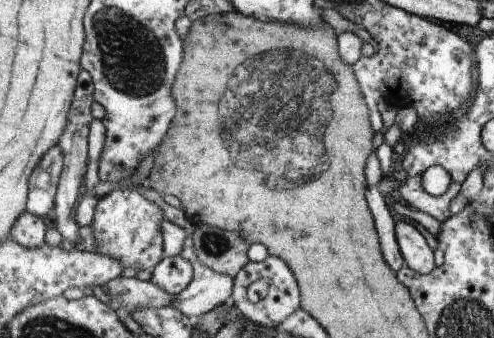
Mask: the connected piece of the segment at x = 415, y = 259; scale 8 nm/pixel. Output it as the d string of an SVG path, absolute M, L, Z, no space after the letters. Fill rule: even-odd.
M397 221L395 232L406 265L421 274L432 273L437 268L434 250L426 243L426 237L412 223Z

